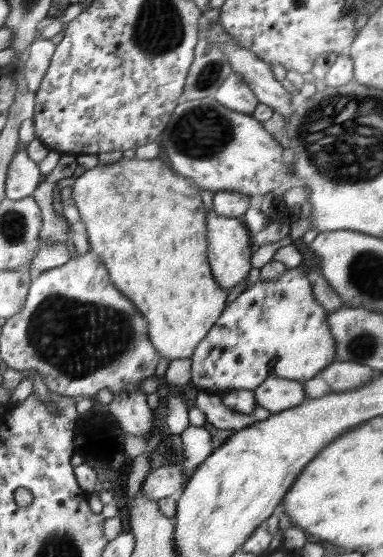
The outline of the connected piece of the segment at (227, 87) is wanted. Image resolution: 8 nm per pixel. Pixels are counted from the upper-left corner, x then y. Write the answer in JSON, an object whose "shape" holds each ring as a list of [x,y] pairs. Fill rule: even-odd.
{"shape":[[[234,72],[224,80],[213,97],[223,107],[249,115],[252,115],[259,103],[244,79]]]}

